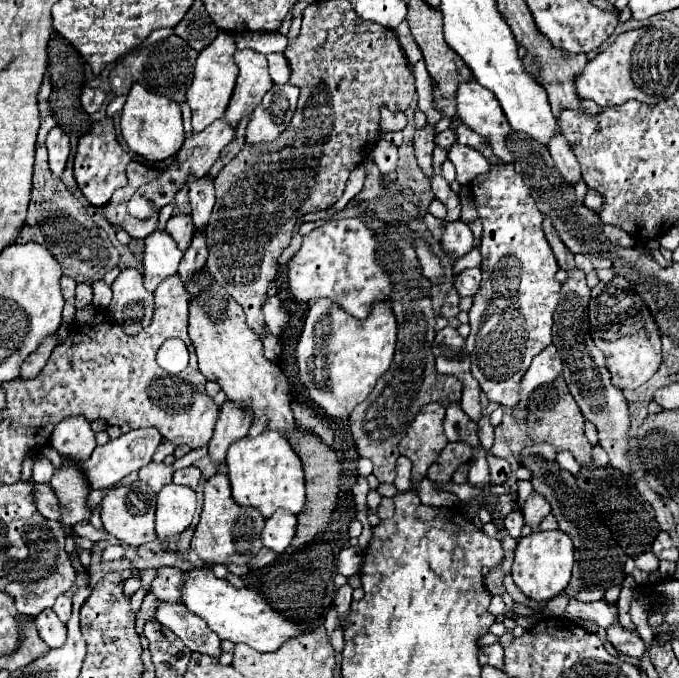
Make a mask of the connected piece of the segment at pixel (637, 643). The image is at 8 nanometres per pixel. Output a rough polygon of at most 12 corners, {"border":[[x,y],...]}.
{"border":[[621,626],[609,628],[607,638],[631,658],[647,650],[635,632],[625,634]]}

